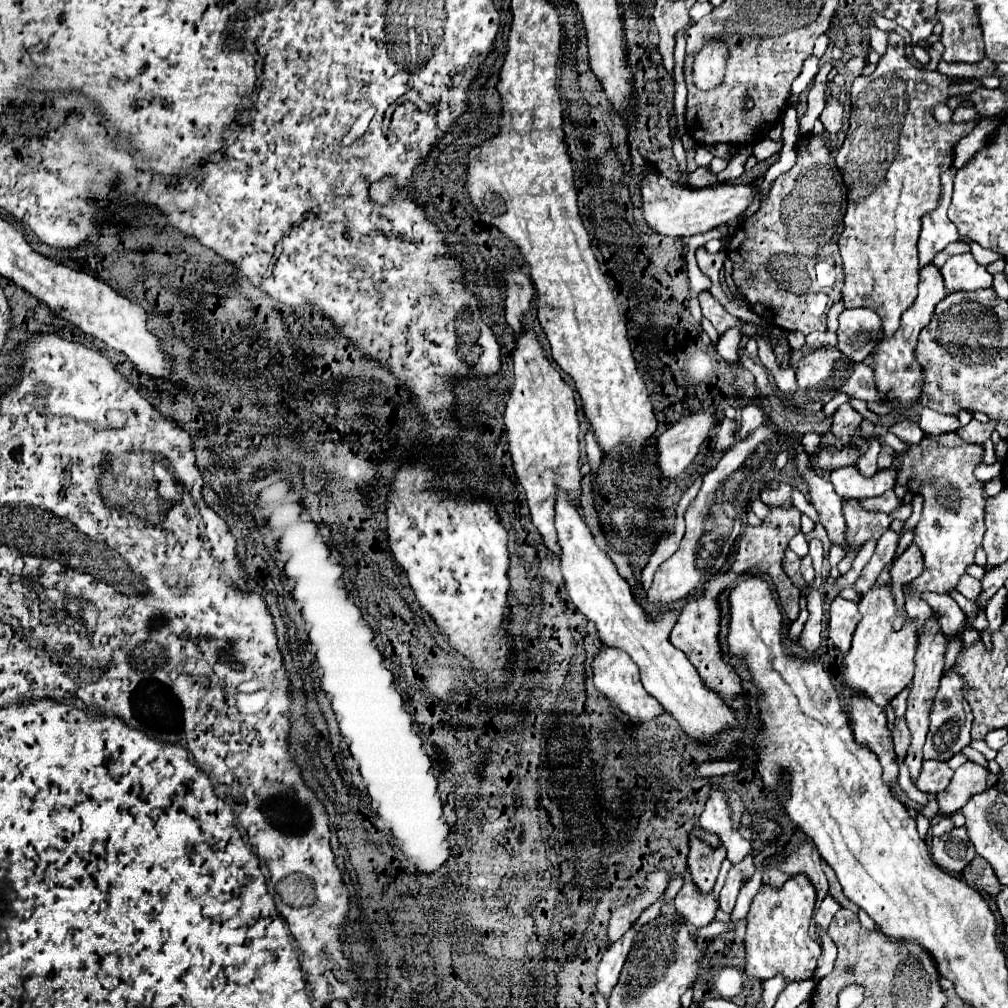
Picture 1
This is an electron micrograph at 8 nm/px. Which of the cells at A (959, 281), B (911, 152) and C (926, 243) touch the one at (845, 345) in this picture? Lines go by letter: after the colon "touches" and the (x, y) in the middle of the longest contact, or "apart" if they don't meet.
A: apart
B: touches (874, 311)
C: apart

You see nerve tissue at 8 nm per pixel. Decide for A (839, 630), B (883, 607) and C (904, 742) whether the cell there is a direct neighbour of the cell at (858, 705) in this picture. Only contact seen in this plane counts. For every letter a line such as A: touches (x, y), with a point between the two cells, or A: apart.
A: apart
B: touches (870, 699)
C: touches (893, 749)

